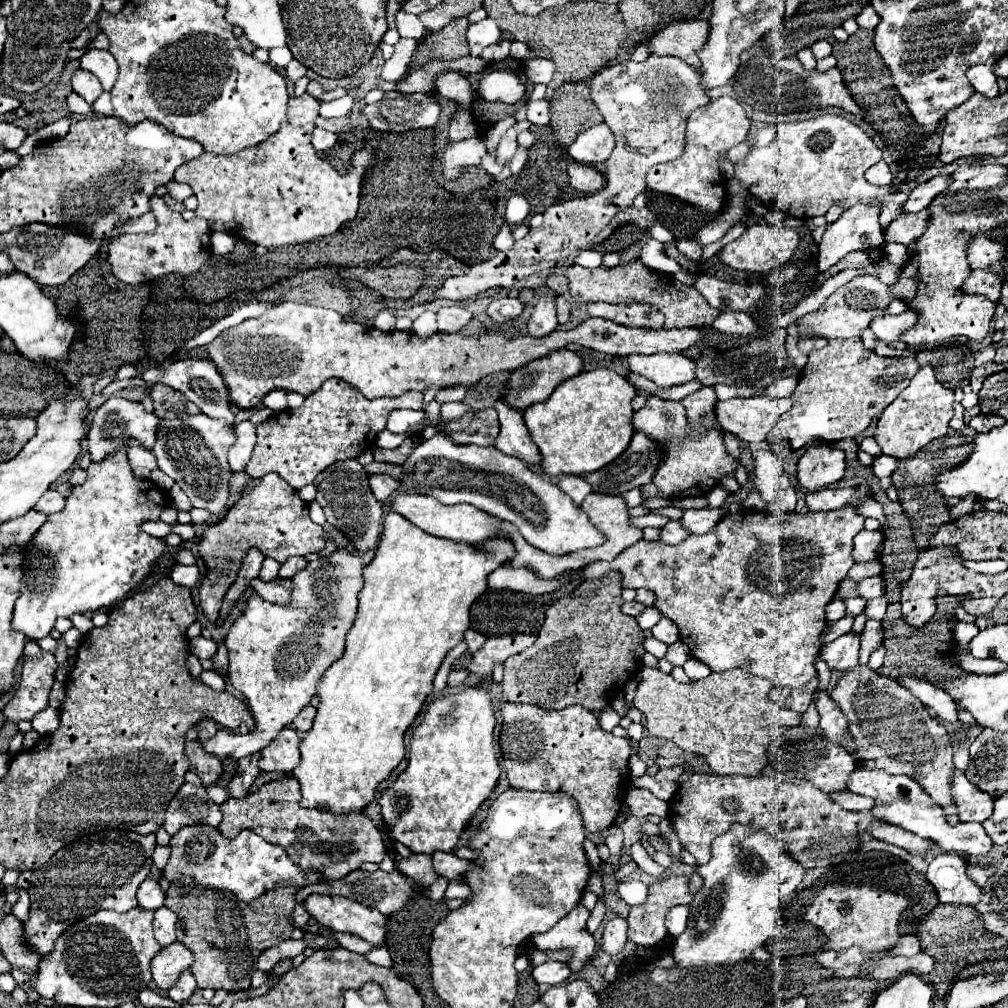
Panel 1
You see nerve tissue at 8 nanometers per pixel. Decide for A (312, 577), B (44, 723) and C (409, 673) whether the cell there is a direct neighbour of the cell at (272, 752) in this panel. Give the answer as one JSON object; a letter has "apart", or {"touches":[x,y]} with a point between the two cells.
{"A":{"touches":[276,736]},"B":"apart","C":{"touches":[299,755]}}

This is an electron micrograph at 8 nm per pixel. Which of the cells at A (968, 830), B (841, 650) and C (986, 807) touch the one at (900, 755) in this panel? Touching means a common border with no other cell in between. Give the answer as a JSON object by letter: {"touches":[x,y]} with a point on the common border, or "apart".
{"A":{"touches":[920,787]},"B":{"touches":[852,668]},"C":{"touches":[953,797]}}

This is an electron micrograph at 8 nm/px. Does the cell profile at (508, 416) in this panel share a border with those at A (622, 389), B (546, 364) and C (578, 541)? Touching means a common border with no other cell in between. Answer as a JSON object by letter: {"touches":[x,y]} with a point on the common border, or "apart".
{"A":{"touches":[532,440]},"B":{"touches":[511,405]},"C":{"touches":[514,457]}}

